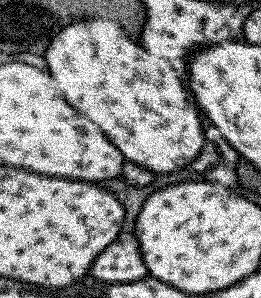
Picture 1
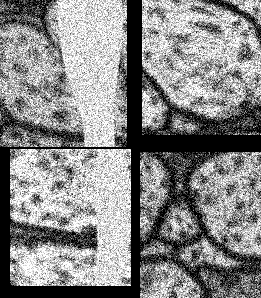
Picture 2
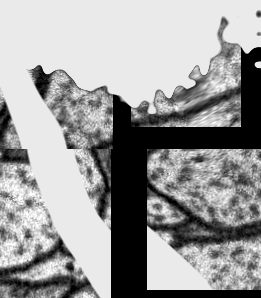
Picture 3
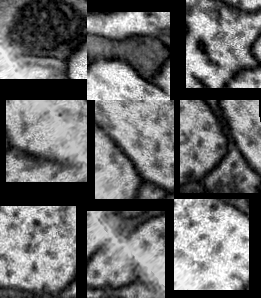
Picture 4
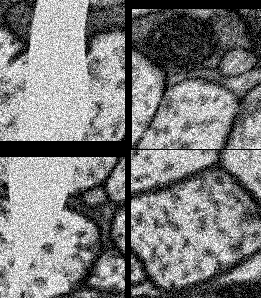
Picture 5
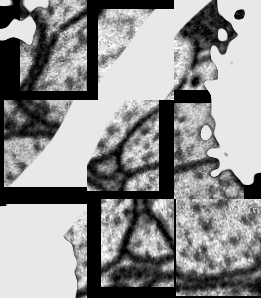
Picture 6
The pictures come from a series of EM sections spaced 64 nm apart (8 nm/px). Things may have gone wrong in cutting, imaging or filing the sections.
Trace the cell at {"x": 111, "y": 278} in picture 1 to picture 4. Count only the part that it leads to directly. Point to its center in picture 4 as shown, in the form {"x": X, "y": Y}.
{"x": 107, "y": 268}

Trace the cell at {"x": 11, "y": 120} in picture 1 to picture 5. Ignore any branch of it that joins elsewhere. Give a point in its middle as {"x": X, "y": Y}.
{"x": 183, "y": 139}

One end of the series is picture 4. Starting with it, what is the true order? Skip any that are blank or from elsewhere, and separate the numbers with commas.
4, 5, 6, 2, 3, 1

